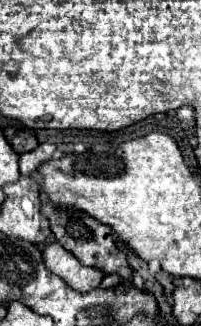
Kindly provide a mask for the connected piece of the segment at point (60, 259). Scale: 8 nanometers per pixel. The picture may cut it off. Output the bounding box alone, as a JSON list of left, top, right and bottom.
[43,242,103,292]

